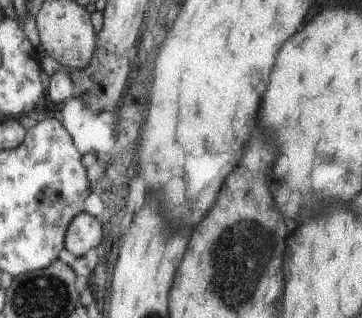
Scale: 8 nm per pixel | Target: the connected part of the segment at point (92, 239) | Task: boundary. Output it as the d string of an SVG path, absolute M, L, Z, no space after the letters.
M88 213L78 214L70 220L66 234L64 234L64 246L74 258L84 257L86 252L98 246L104 238L104 228L100 224L100 218L95 218Z

